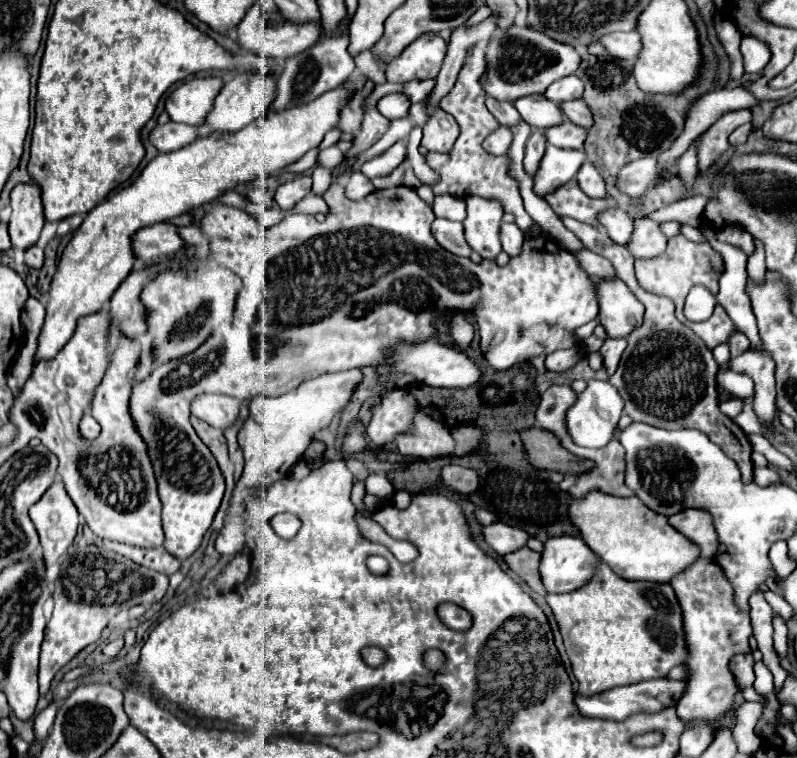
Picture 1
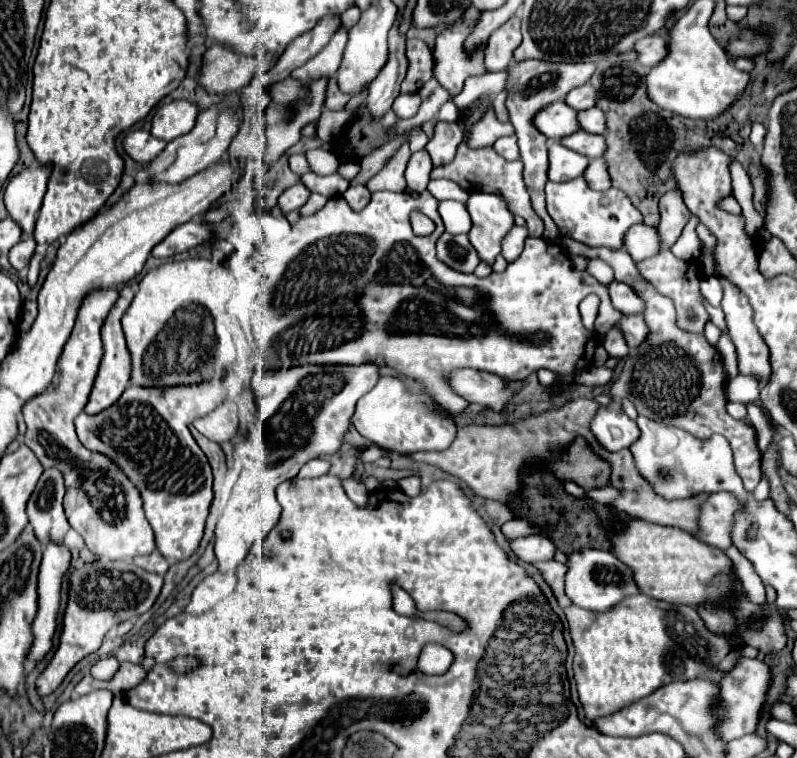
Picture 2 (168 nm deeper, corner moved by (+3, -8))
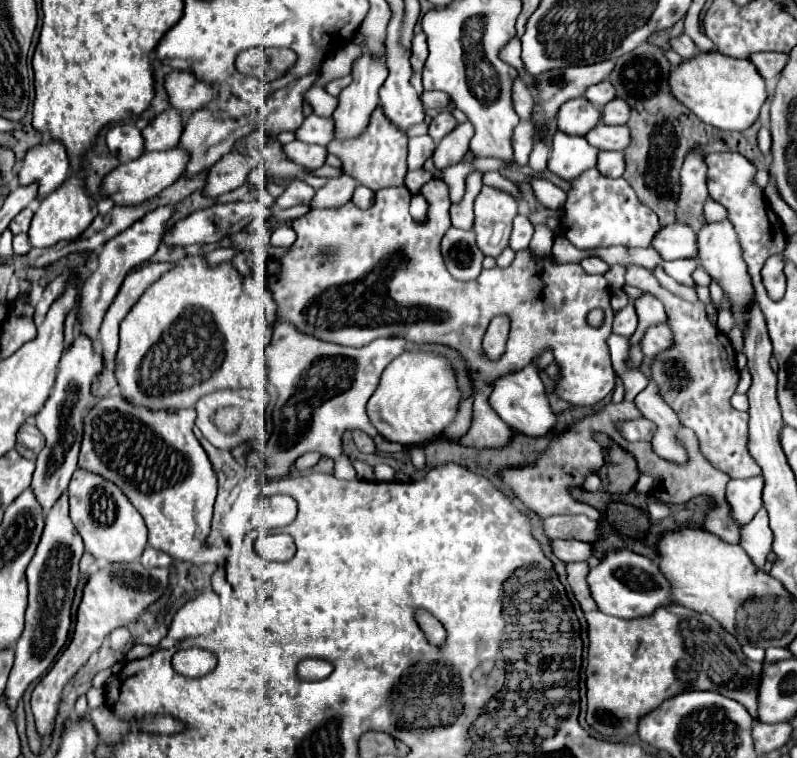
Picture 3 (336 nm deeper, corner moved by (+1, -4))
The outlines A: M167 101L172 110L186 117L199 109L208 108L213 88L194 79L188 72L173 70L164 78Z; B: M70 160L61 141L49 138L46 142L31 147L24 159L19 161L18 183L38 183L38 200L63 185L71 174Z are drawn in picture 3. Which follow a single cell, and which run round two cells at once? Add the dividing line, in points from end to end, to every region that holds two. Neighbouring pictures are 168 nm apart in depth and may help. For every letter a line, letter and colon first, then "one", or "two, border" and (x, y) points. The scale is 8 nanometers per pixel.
A: one
B: one

